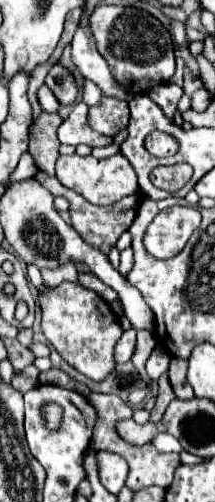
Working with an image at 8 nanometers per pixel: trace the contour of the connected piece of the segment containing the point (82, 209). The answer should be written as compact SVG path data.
M39 171L39 173L35 175L35 179L39 179L39 183L41 183L43 187L47 187L53 195L61 195L61 197L65 197L65 199L69 201L69 205L71 205L69 215L71 215L71 225L73 225L73 229L81 235L81 239L83 239L85 243L89 243L91 247L99 249L99 251L105 253L105 255L111 251L111 247L115 247L115 243L117 243L117 239L121 237L121 233L125 233L125 231L131 227L131 223L133 223L133 219L135 219L135 213L137 213L137 207L139 207L139 203L143 201L143 193L137 191L135 195L125 197L123 201L119 201L119 203L115 203L115 205L109 205L109 207L99 207L99 205L97 205L97 207L95 207L95 205L91 205L91 203L81 195L71 191L71 189L65 189L65 187L57 181L57 177L47 175L45 171Z

